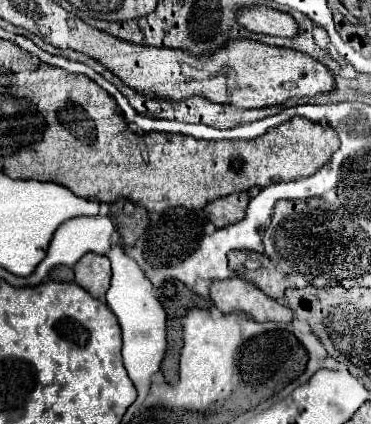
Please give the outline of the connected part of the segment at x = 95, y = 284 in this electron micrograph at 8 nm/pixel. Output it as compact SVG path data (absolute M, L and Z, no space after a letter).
M86 253L74 265L76 283L86 289L92 297L102 299L110 287L110 261L106 255Z

